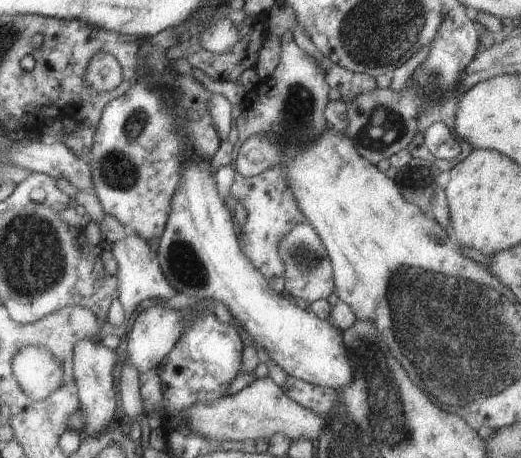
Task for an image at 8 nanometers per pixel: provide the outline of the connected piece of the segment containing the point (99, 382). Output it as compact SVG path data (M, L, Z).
M83 338L73 345L72 350L72 373L78 394L78 410L84 420L81 432L92 437L102 433L108 427L109 422L111 423L115 418L115 410L117 410L111 372L118 352L105 347L101 342L96 345L87 344L87 338Z

